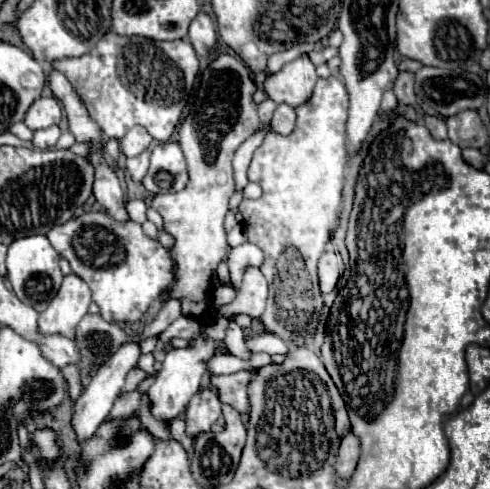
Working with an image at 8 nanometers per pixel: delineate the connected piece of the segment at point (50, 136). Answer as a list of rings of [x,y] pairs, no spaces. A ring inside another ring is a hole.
[[[53,125],[53,127],[49,127],[49,129],[41,129],[41,131],[37,131],[35,137],[33,137],[33,143],[35,143],[37,147],[45,149],[45,147],[55,145],[57,139],[59,139],[59,135],[61,135],[61,129],[59,129],[57,125]]]

